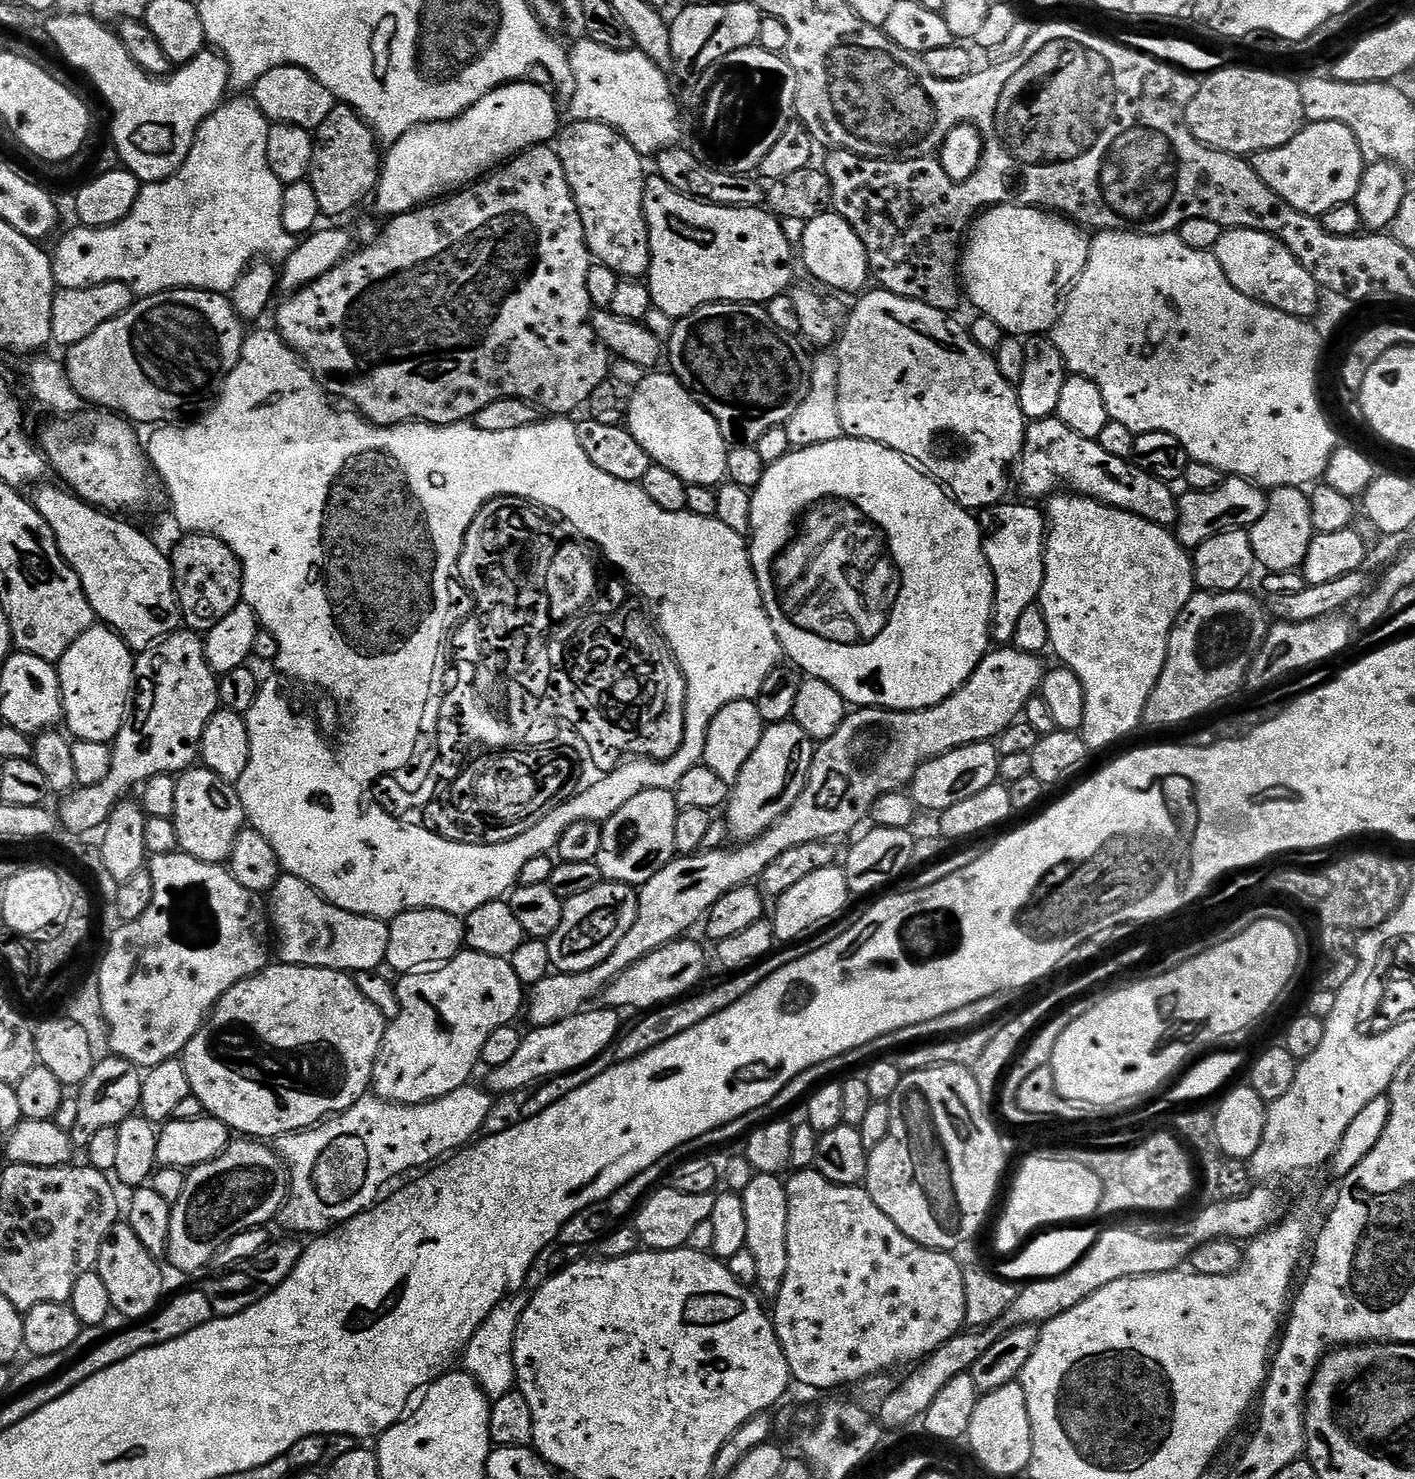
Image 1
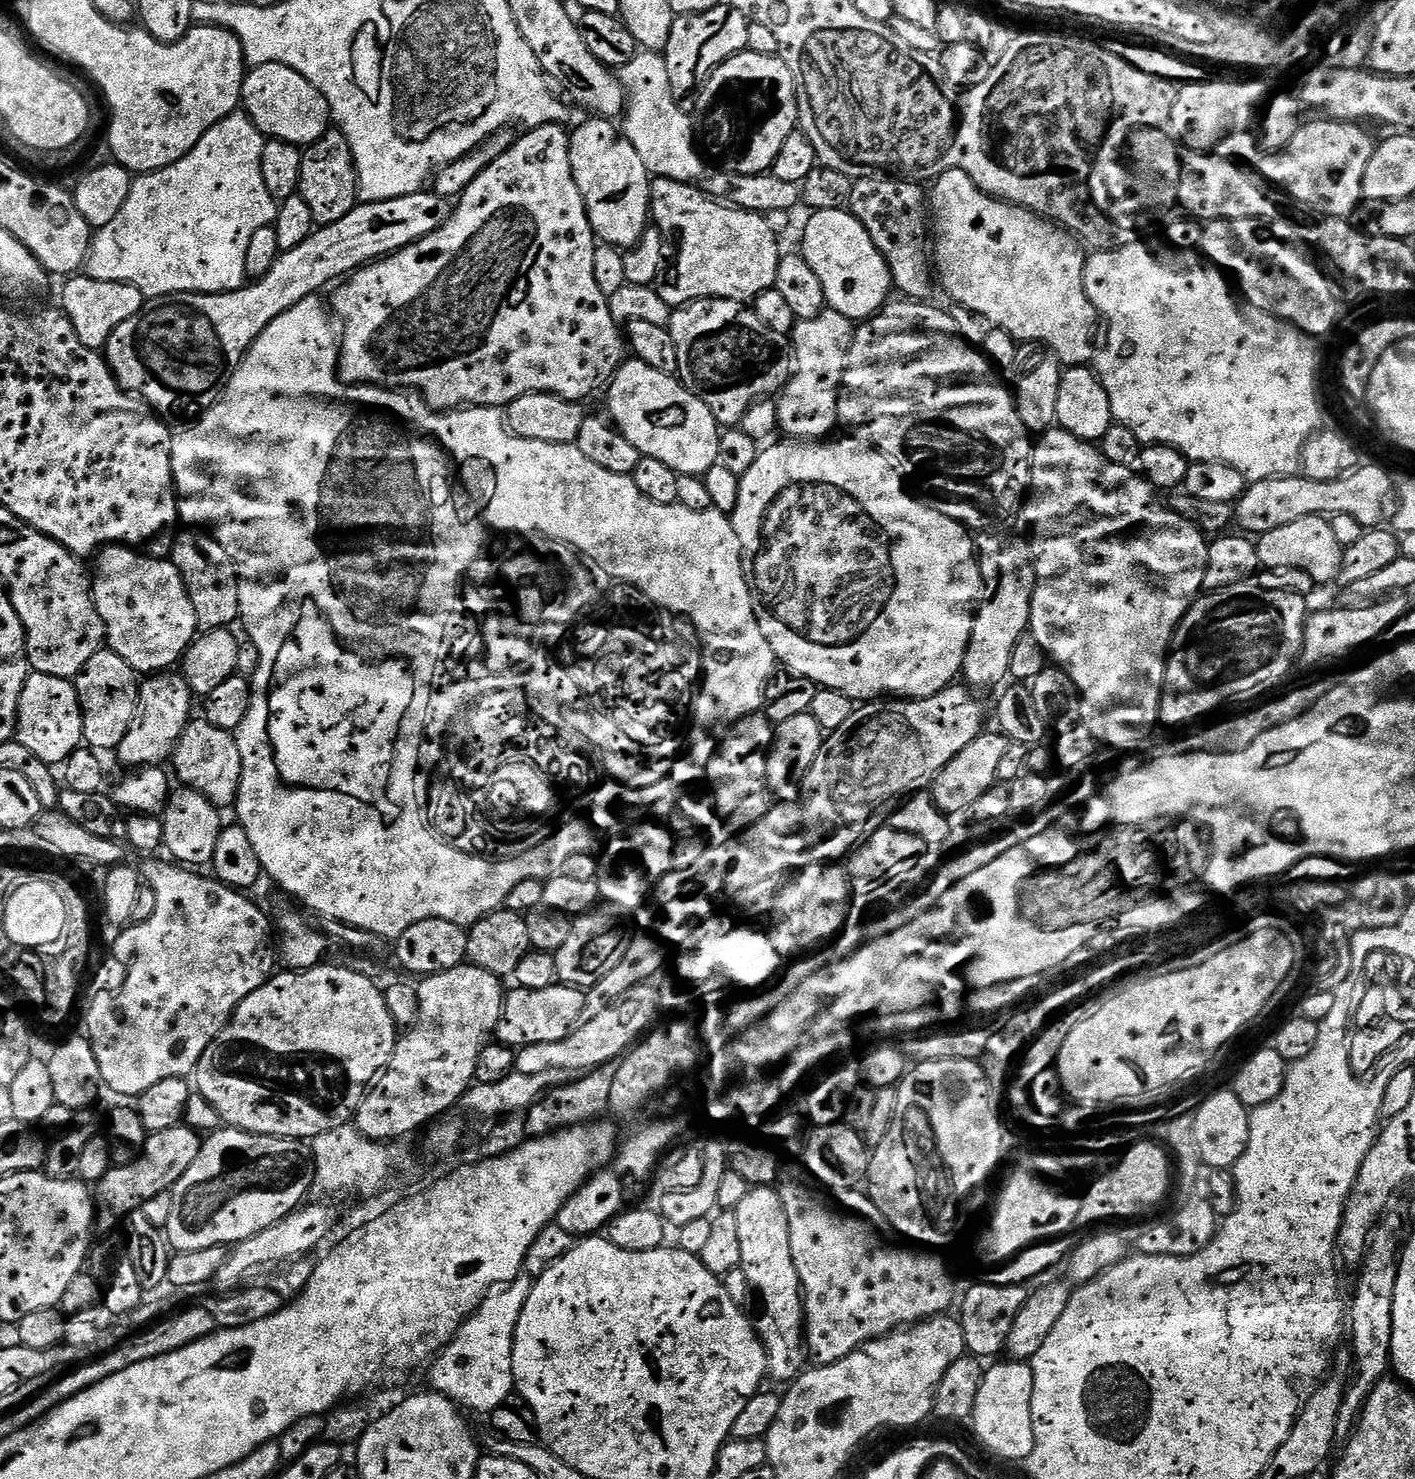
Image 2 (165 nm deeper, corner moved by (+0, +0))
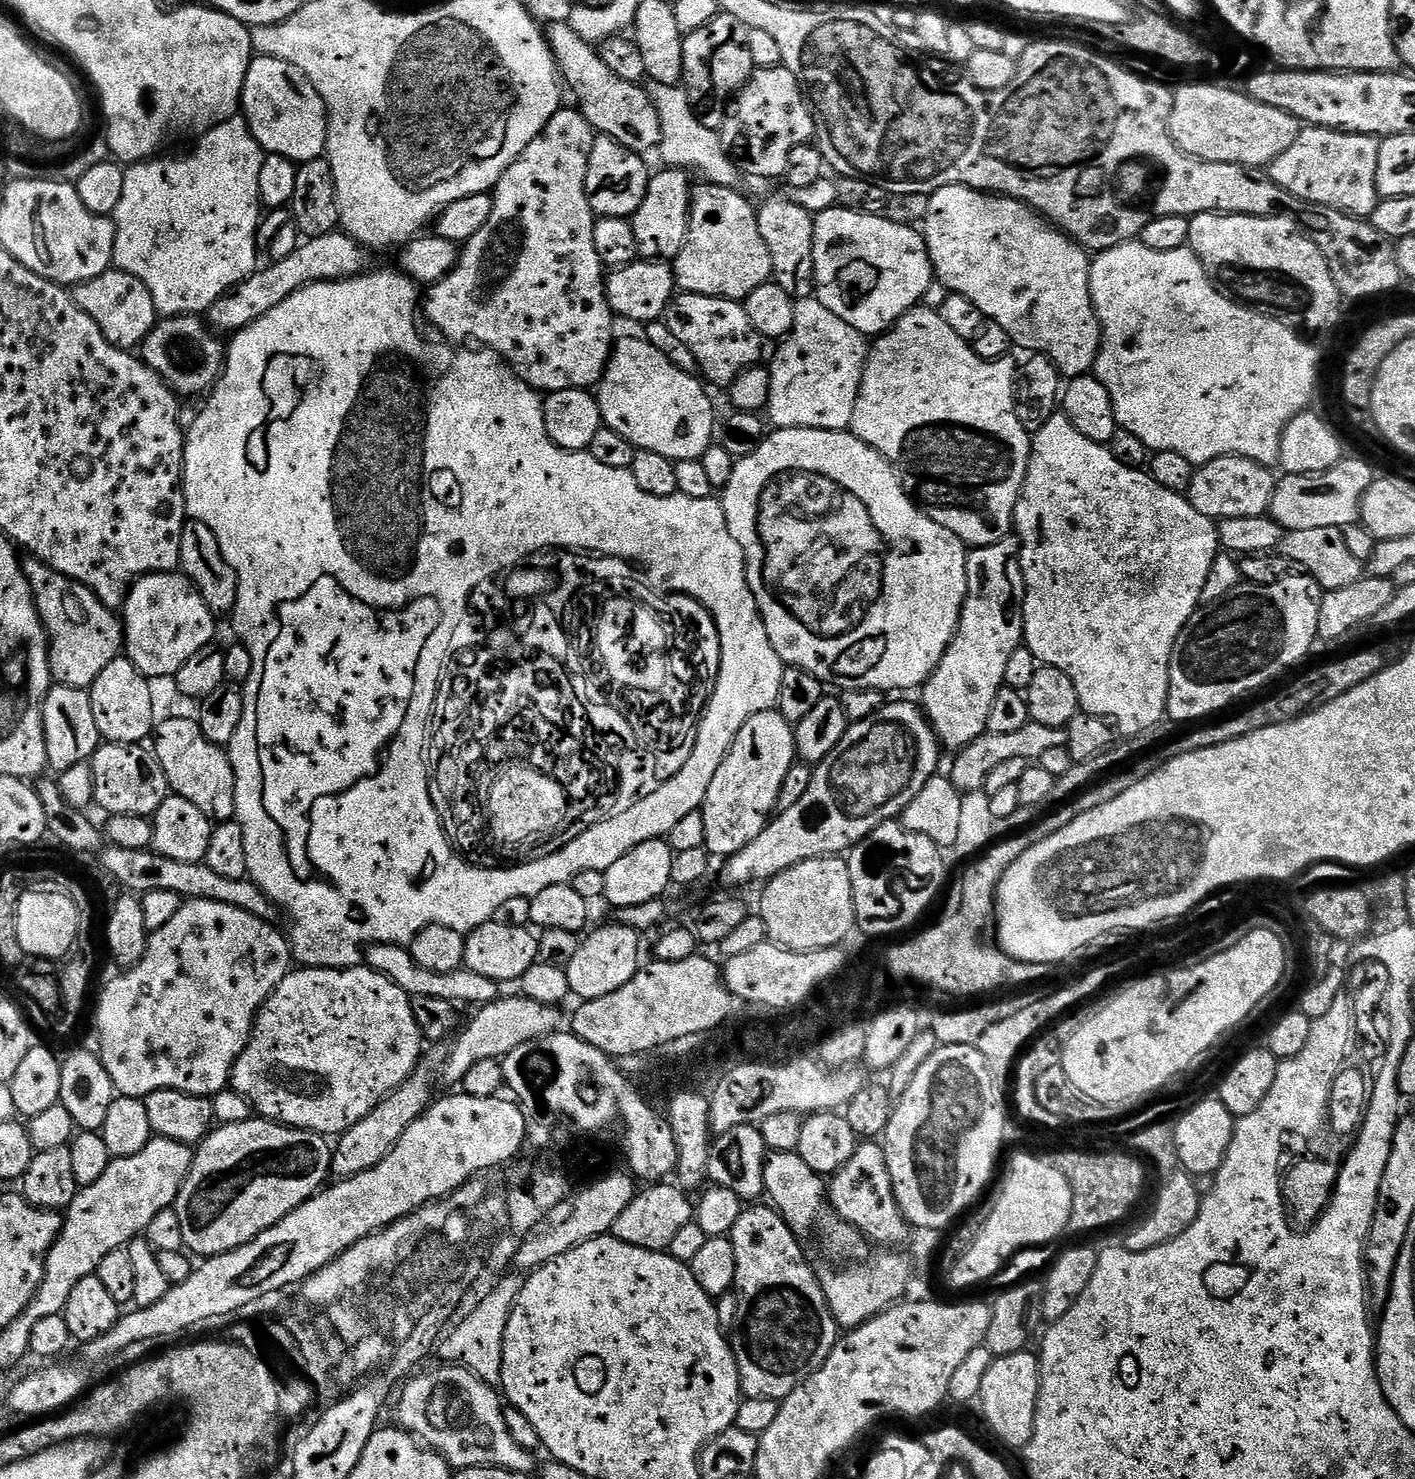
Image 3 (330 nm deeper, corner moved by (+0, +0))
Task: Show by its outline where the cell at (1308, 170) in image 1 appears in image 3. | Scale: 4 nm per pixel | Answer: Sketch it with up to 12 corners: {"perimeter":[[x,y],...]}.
{"perimeter":[[1304,126],[1266,175],[1294,198],[1368,218],[1375,136]]}

